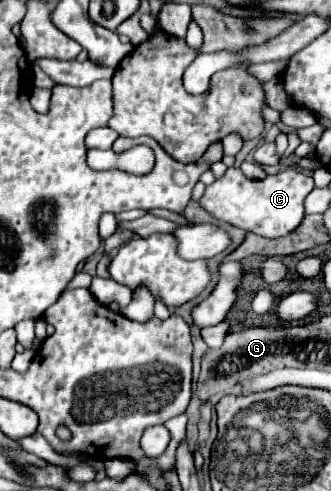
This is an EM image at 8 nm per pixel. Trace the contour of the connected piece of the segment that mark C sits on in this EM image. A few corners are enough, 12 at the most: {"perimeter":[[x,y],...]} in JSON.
{"perimeter":[[239,168],[199,202],[219,222],[265,238],[305,218],[313,178],[295,168],[251,180]]}

